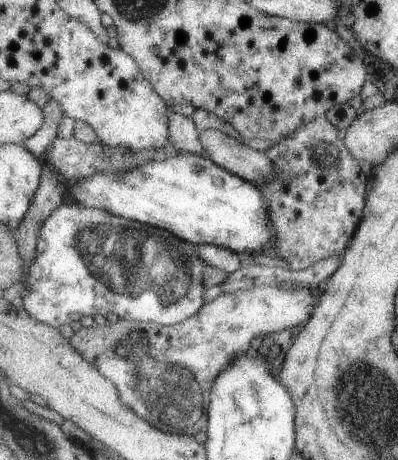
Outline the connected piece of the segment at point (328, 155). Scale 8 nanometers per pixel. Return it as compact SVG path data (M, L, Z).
M326 114L321 115L311 123L299 127L287 139L270 147L266 153L273 161L273 167L277 169L275 179L260 187L262 195L265 195L269 203L269 219L277 233L267 254L270 257L281 257L293 270L316 267L316 264L323 259L344 255L363 219L371 179L371 176L367 176L361 169L361 163L353 157L353 153L347 147L344 133L337 131L337 127L329 121Z

